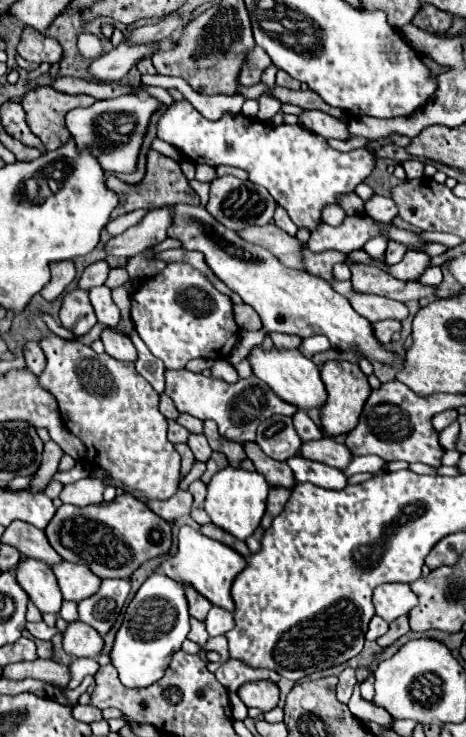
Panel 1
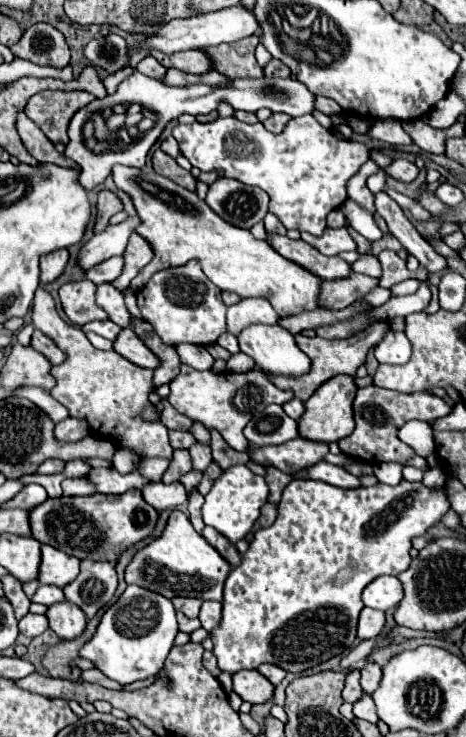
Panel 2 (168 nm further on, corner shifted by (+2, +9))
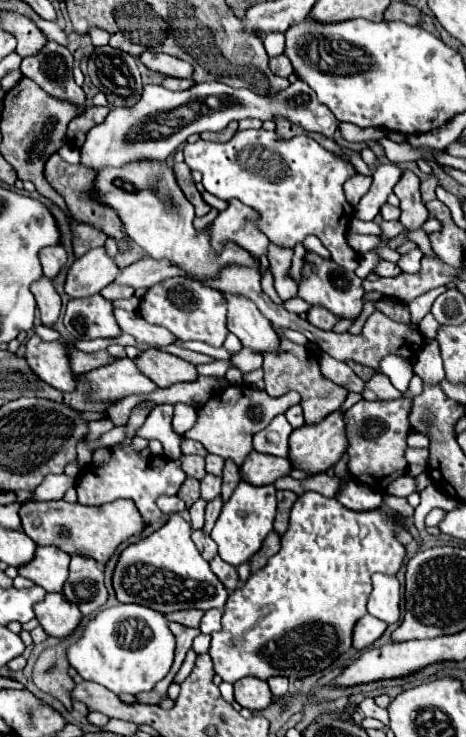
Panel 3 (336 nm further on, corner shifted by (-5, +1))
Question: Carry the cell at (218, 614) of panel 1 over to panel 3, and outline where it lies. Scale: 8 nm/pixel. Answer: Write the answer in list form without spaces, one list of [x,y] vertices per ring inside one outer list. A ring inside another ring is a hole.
[[[207,610],[205,614],[203,614],[203,618],[201,618],[201,626],[199,626],[199,630],[203,632],[203,634],[213,634],[213,632],[217,632],[217,630],[221,630],[221,610]]]

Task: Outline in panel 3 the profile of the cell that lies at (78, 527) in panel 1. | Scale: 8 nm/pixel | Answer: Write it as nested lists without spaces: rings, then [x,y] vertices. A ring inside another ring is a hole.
[[[29,500],[23,502],[19,508],[21,528],[23,532],[39,546],[57,546],[67,554],[81,554],[93,558],[101,564],[109,560],[113,550],[127,540],[129,536],[141,534],[145,522],[141,522],[137,508],[129,500],[115,500],[103,506],[83,506],[83,504],[69,504],[65,500],[55,502],[39,502]]]

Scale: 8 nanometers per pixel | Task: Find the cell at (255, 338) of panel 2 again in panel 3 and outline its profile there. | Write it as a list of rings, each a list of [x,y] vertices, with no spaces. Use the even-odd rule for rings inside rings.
[[[223,294],[227,300],[227,328],[233,332],[243,346],[255,352],[277,350],[279,336],[275,334],[271,322],[263,318],[257,306],[245,296]]]

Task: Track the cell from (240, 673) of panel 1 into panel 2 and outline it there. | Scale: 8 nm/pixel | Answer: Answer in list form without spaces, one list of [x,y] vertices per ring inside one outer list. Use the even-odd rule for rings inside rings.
[[[260,664],[260,666],[258,666],[258,672],[264,674],[274,686],[278,686],[278,684],[282,682],[282,678],[286,676],[286,672],[284,672],[282,668],[274,666],[274,664]]]

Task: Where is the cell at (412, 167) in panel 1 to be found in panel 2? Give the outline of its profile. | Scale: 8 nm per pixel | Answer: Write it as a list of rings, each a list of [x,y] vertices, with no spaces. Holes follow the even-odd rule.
[[[404,158],[394,160],[394,162],[388,166],[386,172],[388,172],[392,178],[402,180],[402,182],[412,182],[412,180],[418,176],[418,168],[416,168],[416,164],[410,162],[410,160],[404,160]]]

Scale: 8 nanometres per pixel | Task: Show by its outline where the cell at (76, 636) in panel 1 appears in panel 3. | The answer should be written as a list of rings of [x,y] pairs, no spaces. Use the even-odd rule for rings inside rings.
[[[47,592],[45,598],[33,606],[33,612],[43,630],[55,638],[69,636],[83,618],[75,602],[69,602],[57,592]]]

